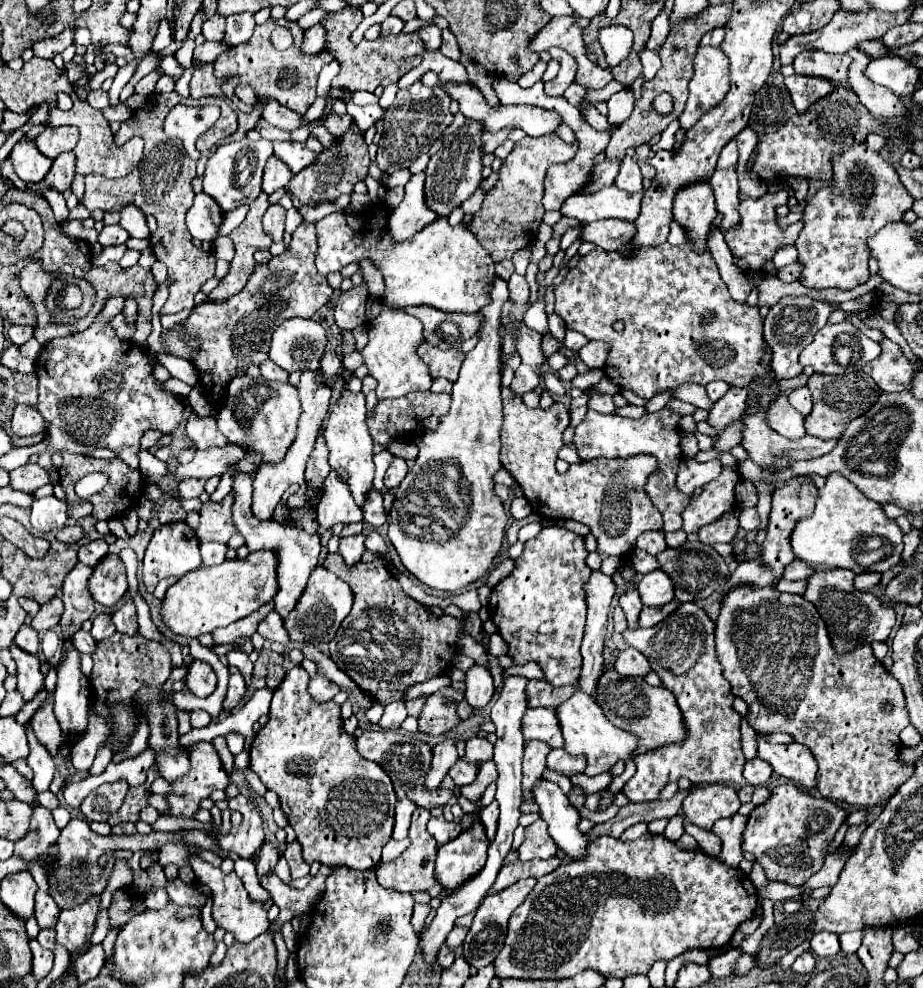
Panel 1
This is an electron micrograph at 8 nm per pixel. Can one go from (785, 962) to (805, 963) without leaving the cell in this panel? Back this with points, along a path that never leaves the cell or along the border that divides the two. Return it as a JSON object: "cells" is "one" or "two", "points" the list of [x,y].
{"cells":"two","points":[[790,971],[792,964],[794,964],[794,962],[796,961],[796,958],[798,958],[798,956],[800,956],[802,952],[810,950]]}

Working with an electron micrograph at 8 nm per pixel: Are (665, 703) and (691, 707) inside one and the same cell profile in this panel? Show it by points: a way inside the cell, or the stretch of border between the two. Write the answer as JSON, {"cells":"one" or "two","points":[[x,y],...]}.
{"cells":"two","points":[[635,755],[647,754],[670,744],[682,743],[688,737],[684,716],[682,716],[676,697],[668,688],[663,686]]}

